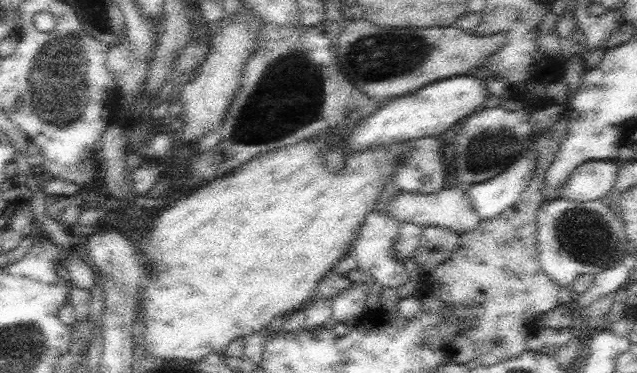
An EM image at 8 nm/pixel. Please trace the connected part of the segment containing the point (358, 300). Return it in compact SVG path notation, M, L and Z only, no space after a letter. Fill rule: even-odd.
M354 282L348 291L336 294L332 298L333 322L341 323L347 320L358 321L366 311L365 299L369 294L369 287L361 282Z

